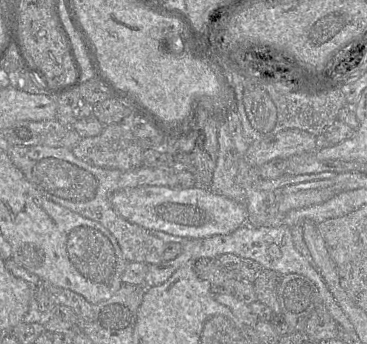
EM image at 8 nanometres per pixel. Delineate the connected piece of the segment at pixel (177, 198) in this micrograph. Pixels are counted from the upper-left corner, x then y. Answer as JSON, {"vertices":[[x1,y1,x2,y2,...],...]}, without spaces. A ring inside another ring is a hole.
{"vertices":[[168,185,125,188,112,194,111,203,118,214,132,223,147,230,163,231,188,239,230,234,247,222,244,203,198,185,186,189,173,189]]}

